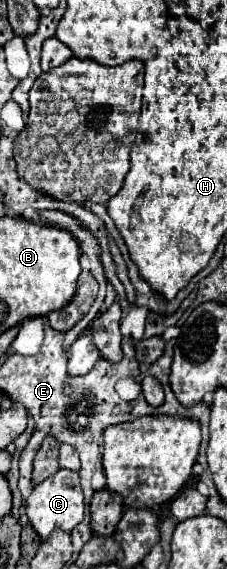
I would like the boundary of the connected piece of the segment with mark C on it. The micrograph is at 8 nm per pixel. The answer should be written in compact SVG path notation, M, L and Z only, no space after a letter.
M60 469L56 475L38 483L32 495L26 499L26 515L34 531L40 535L40 539L48 539L54 529L62 529L70 533L84 519L84 495L80 489L78 473Z

